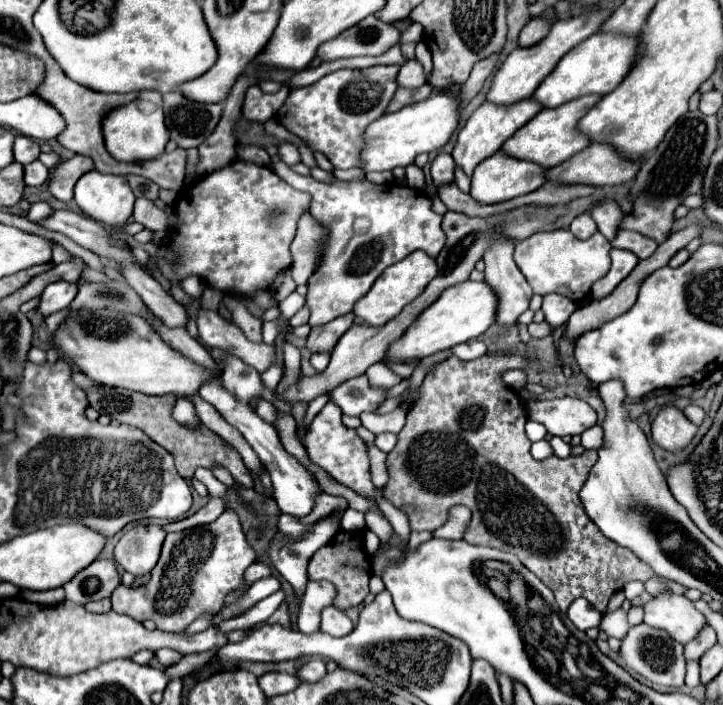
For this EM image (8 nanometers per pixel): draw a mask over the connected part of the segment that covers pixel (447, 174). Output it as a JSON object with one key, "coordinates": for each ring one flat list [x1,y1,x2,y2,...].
{"coordinates":[[440,152,432,162,432,180,434,184,446,184,454,180,454,160,450,154]]}

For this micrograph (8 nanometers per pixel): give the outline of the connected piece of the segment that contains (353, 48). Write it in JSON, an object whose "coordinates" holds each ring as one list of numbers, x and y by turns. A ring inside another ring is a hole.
{"coordinates":[[366,16,360,24,344,30,330,42,318,48,322,60,350,58,350,56,378,56,400,42,400,30,376,16]]}

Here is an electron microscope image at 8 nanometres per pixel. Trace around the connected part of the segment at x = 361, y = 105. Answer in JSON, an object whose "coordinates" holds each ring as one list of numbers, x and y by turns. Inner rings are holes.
{"coordinates":[[372,66,364,70,336,70,326,74,316,84,290,90,276,120,292,134,296,134,310,150,326,154,334,168,354,168,360,164,358,152,362,148,362,132,370,122,380,118,396,92,398,66]]}

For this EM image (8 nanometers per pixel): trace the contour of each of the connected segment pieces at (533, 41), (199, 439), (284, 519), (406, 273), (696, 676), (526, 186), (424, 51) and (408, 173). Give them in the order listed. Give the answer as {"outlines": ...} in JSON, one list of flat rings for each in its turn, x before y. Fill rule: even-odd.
{"outlines":[[[534,18,522,28,520,38,518,38,518,46,520,48,536,46,538,42,542,42,548,36,548,32,550,32,550,22,544,18]],[[74,372,72,380,88,394,88,402,94,410,98,410,100,414,110,416,112,420,118,420,122,424,130,424,140,428,146,436,150,436,156,444,160,444,162,448,166,448,174,460,176,460,176,470,182,478,190,480,196,472,196,468,204,466,204,468,212,468,214,464,220,464,224,468,230,470,230,474,234,476,234,480,238,480,244,488,254,488,254,478,250,476,250,472,246,470,240,454,236,448,232,448,230,444,226,444,218,434,214,434,210,428,206,426,196,426,196,428,186,428,182,424,178,424,172,418,172,410,174,404,178,400,178,396,148,396,148,394,140,394,140,392,132,392,132,390,124,390,124,388,108,388,108,386,100,386,96,382,92,382,88,376,84,376,82,372]],[[282,514,280,516,280,520,278,520,278,524,276,524,276,528,280,530,280,532,284,532,284,534,290,534,290,536,300,536,302,532,306,532,310,526,304,526,304,524,300,524,296,518,292,518,292,516,288,516,288,514]],[[416,250,416,252,408,254,404,260,396,262,394,266,388,266,388,268,380,274,380,280,376,280,376,284,372,284,372,288,368,290,368,294,362,296,362,298,354,304,352,314,354,314,356,318,364,320,364,324,368,324,368,326,384,326,384,324,390,322,396,314,400,314,400,310,402,310,406,304,410,304,410,302,426,288,426,284,428,284,436,274,438,274,436,262,434,262,428,254]],[[688,660,688,664,690,664,690,674,686,676,686,686,694,688,700,684,700,666,696,660]],[[496,152,476,166,476,170,472,174,470,196,480,204,506,202,506,200,512,200,512,198,518,198,518,196,538,190,544,184,544,174,546,174,546,170,540,168,538,164,516,160,516,158,506,156,504,152]],[[420,41,417,43,415,49,415,57,422,64,428,81,428,78,433,69,433,63,431,52,428,50,428,46,426,46,424,42]],[[411,164,405,168,405,179,407,186,416,190,424,190,426,178,421,168]]]}

